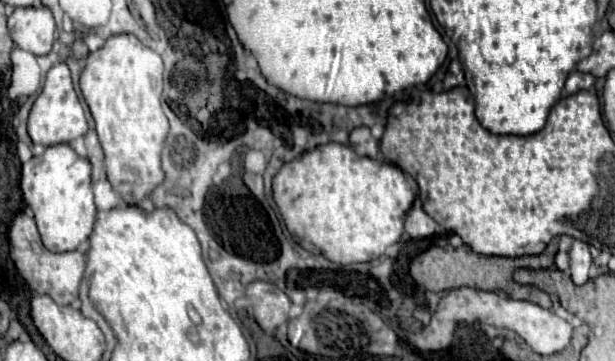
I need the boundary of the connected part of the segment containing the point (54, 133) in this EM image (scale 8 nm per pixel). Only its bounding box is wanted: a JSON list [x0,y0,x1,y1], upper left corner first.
[27,63,87,147]

